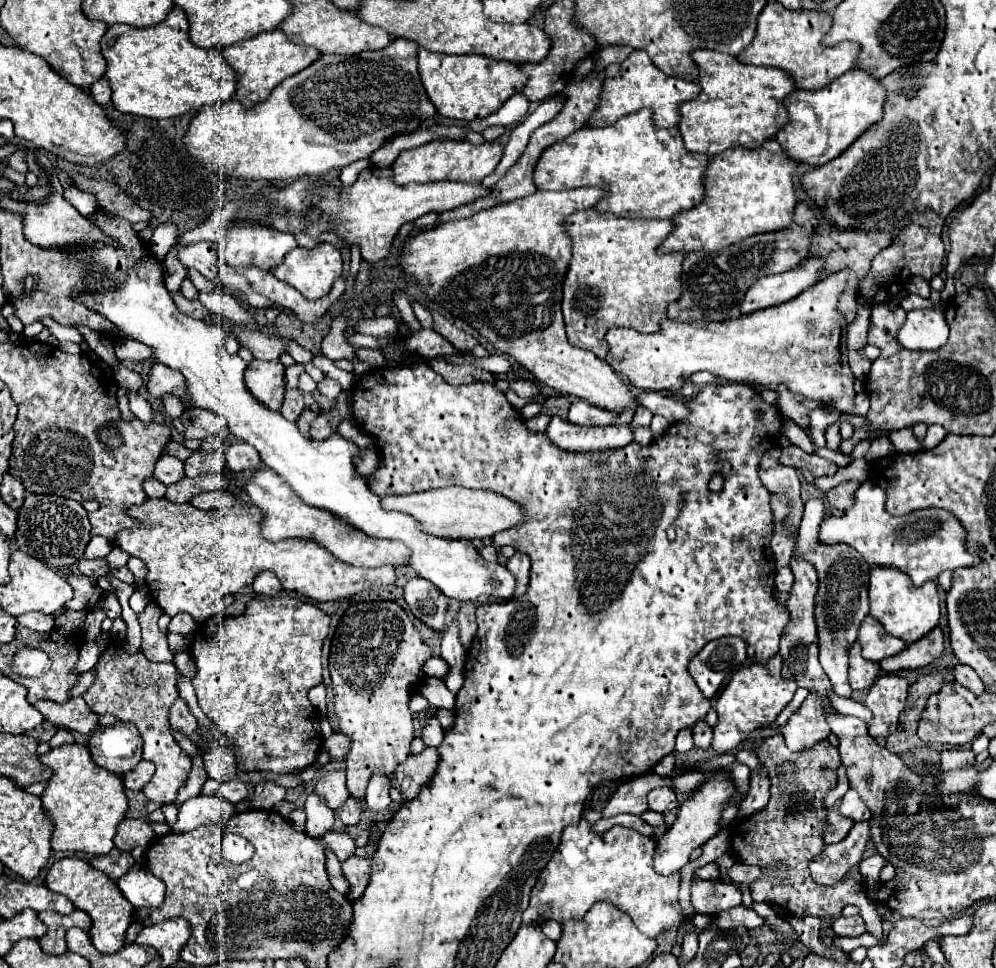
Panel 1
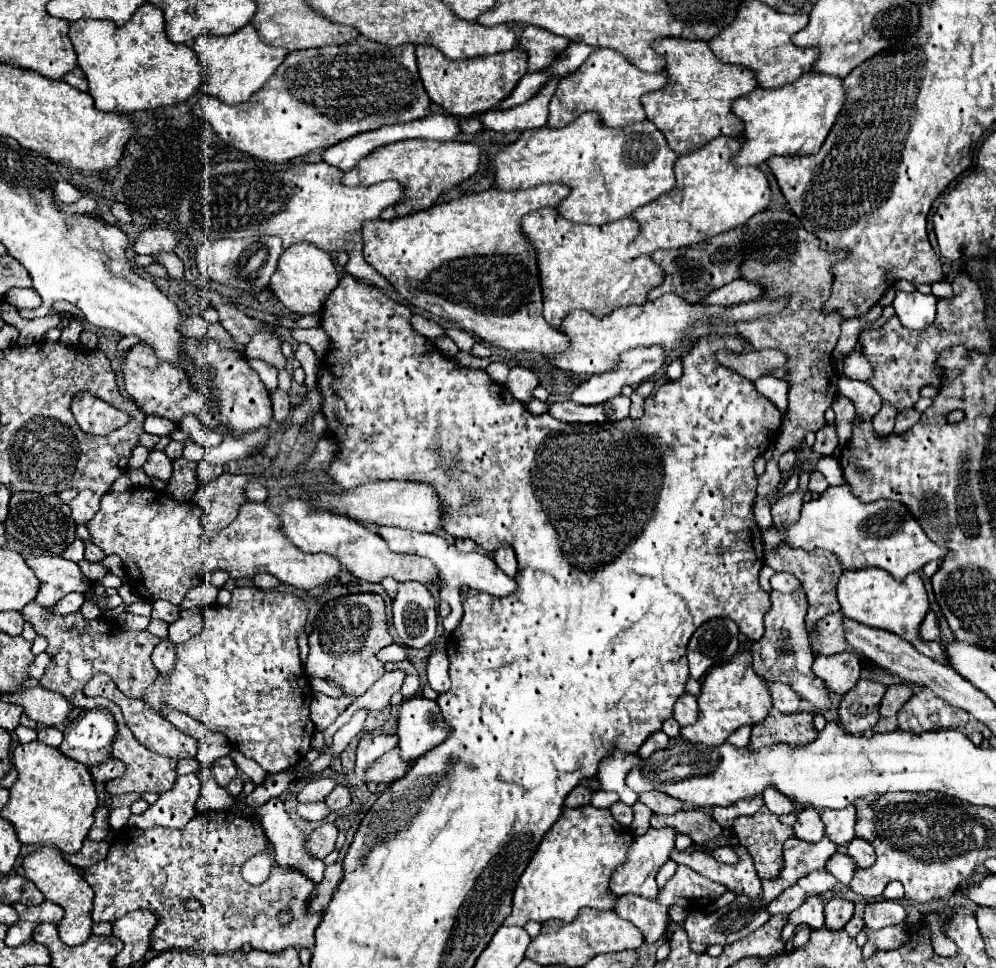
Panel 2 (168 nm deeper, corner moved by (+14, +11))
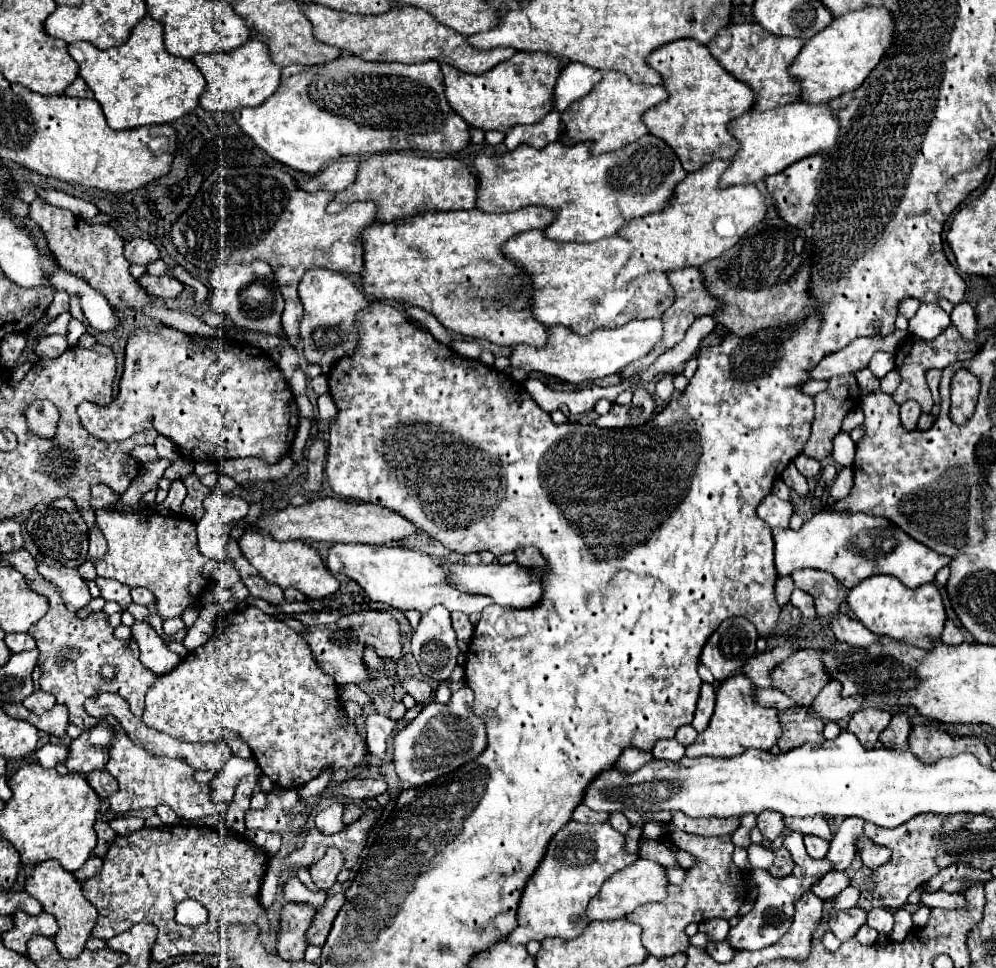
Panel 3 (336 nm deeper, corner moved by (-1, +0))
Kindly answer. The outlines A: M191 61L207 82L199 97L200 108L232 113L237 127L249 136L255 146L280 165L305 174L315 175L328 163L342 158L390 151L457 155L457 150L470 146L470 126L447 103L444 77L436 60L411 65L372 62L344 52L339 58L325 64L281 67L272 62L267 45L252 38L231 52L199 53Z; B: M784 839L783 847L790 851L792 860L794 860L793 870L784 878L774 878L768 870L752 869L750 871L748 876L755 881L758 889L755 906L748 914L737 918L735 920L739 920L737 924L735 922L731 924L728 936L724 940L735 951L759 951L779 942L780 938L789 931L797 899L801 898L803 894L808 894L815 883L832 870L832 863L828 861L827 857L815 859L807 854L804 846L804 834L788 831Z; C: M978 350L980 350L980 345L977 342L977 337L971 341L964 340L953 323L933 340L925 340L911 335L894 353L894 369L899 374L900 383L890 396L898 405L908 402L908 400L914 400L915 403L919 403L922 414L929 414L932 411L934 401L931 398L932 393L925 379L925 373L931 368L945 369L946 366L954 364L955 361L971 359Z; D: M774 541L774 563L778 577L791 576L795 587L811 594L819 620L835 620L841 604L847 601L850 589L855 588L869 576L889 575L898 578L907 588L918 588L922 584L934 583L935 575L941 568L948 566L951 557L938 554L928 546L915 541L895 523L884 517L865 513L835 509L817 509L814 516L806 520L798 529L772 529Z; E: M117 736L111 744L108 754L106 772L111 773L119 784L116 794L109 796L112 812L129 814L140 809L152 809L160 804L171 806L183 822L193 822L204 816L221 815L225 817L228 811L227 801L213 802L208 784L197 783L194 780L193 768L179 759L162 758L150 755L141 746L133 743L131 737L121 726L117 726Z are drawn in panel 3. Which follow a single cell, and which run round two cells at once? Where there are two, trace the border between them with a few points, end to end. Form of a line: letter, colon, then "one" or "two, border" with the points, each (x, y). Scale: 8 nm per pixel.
A: two, border (282, 67), (279, 84), (265, 101), (255, 106), (238, 107), (232, 113)
B: one
C: one
D: two, border (789, 575), (796, 569), (811, 567), (829, 572), (850, 588)
E: one

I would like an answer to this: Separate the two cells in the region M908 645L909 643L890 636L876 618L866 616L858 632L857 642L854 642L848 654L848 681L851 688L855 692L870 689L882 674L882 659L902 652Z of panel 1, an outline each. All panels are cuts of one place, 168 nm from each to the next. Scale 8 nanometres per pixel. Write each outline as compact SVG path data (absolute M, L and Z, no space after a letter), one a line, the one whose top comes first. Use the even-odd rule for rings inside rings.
M869 615L861 624L857 641L862 645L862 657L879 663L884 658L902 652L909 645L895 636L890 636L884 626Z
M859 641L854 642L854 645L850 648L849 657L849 676L848 681L855 690L870 689L877 680L880 674L882 674L880 663L873 662L873 660L866 660L862 657L862 645Z

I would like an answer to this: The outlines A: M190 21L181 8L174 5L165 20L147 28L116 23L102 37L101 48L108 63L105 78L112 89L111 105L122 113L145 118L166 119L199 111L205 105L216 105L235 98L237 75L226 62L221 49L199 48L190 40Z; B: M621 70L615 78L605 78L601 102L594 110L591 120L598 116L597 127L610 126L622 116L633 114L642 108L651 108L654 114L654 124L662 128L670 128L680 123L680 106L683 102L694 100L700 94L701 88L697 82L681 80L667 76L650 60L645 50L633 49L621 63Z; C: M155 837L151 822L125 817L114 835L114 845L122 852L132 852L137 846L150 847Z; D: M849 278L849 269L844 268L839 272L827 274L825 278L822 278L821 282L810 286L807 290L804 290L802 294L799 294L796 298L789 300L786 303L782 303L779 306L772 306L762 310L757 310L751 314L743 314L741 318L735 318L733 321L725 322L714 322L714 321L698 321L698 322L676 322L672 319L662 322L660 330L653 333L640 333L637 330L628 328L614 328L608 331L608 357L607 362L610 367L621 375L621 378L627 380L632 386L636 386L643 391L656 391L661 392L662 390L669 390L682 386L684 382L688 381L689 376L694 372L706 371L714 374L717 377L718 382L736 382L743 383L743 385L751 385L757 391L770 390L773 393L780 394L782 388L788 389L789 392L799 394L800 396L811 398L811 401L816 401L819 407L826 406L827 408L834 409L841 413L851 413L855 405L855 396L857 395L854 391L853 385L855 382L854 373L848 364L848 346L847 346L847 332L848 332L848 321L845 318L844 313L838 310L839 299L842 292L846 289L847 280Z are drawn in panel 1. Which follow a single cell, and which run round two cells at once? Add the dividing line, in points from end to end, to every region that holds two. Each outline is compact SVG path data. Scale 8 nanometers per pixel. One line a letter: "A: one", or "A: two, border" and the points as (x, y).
A: one
B: one
C: one
D: one

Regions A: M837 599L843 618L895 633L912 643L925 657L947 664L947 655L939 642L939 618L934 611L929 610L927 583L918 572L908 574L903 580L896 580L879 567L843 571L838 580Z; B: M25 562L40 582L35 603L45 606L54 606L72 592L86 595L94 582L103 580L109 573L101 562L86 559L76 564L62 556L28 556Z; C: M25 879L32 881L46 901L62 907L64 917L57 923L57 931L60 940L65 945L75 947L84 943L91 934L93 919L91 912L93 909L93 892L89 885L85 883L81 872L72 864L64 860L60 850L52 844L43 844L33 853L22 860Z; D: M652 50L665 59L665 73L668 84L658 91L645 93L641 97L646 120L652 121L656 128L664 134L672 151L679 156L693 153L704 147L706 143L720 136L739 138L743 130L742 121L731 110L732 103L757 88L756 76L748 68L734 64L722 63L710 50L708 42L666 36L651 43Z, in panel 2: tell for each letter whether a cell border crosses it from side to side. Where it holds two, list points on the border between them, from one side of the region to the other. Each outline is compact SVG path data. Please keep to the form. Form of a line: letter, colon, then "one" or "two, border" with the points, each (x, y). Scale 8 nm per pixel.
A: two, border (929, 610), (919, 626), (920, 636), (925, 641), (938, 642)
B: two, border (77, 564), (78, 569), (93, 582)
C: one
D: one

